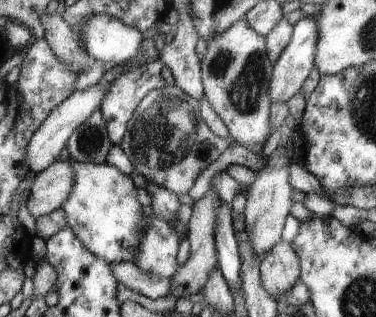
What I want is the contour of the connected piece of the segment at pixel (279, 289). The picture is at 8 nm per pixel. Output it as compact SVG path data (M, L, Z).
M280 240L263 255L260 263L261 285L279 300L300 282L300 257L291 243Z

